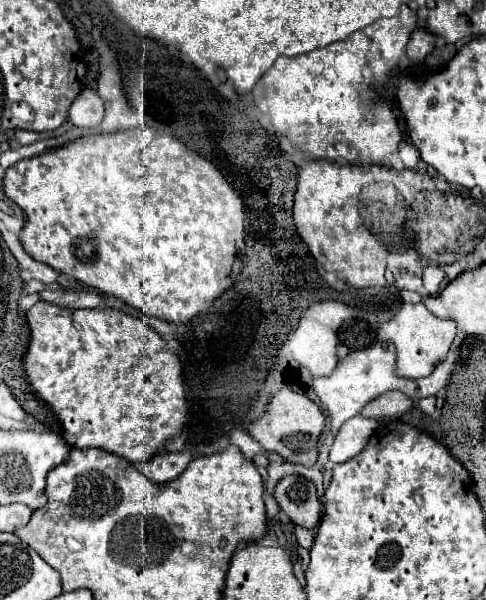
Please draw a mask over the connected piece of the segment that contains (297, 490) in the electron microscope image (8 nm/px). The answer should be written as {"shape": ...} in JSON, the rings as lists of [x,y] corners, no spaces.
{"shape":[[[298,475],[284,477],[274,493],[280,509],[290,517],[294,525],[304,529],[318,529],[322,503],[316,493],[316,485]]]}

